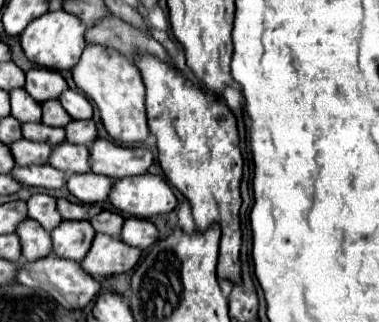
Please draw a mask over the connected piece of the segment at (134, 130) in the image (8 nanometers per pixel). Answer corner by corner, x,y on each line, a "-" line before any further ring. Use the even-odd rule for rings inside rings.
91,45
83,51
79,63
73,69
75,85
97,105
101,121
107,133
131,147
133,143
145,143
149,137
149,125
145,115
145,85
139,69
125,55
103,45

